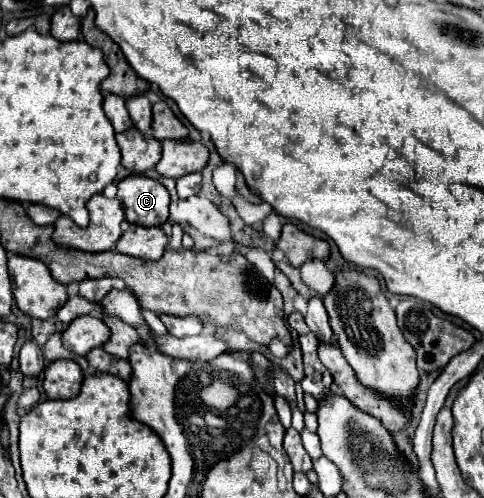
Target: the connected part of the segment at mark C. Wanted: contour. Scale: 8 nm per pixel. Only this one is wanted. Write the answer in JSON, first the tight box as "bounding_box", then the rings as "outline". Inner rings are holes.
{"bounding_box":[118,175,170,227],"outline":[[[128,175],[118,183],[118,199],[126,211],[126,221],[156,227],[168,219],[170,195],[166,187],[144,175]]]}

